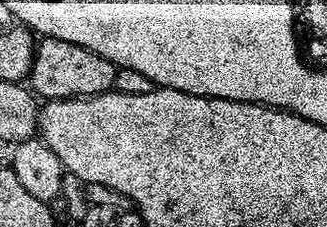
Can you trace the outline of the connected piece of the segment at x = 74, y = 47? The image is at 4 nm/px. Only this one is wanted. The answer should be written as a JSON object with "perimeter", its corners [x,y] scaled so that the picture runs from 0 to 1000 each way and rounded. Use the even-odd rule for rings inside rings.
{"perimeter":[[[128,167],[104,207],[104,278],[92,304],[86,379],[119,436],[278,432],[297,414],[333,414],[349,396],[349,357],[364,295],[245,211],[245,194],[208,194],[208,176]]]}

